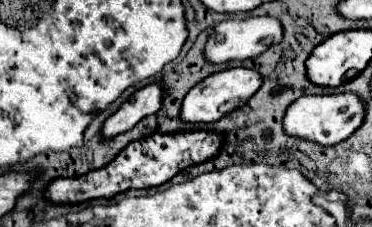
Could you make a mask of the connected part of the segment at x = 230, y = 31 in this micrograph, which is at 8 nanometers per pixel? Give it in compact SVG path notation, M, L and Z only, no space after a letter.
M249 17L249 19L227 19L219 23L213 31L213 35L207 41L205 55L211 63L225 63L225 61L243 61L261 55L267 51L267 47L281 43L283 39L283 27L277 23L275 17Z

